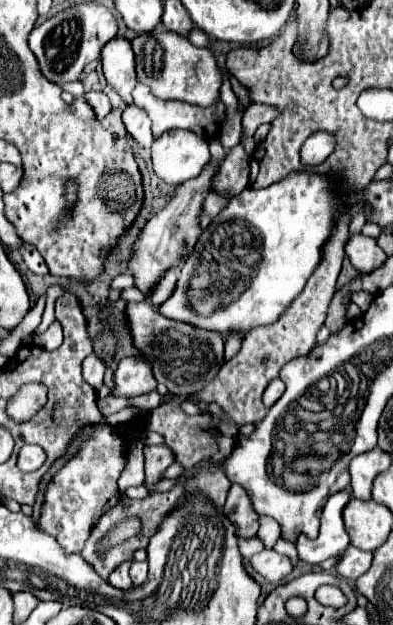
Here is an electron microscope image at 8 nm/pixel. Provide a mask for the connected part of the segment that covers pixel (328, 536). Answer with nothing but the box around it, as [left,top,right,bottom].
[297,490,349,564]

